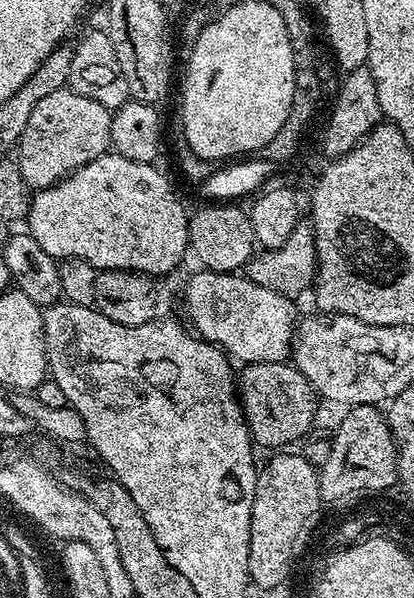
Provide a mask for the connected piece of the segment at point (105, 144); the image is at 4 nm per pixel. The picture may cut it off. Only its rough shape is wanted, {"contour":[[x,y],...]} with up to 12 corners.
{"contour":[[70,89],[33,105],[17,148],[44,191],[108,154],[112,114]]}

